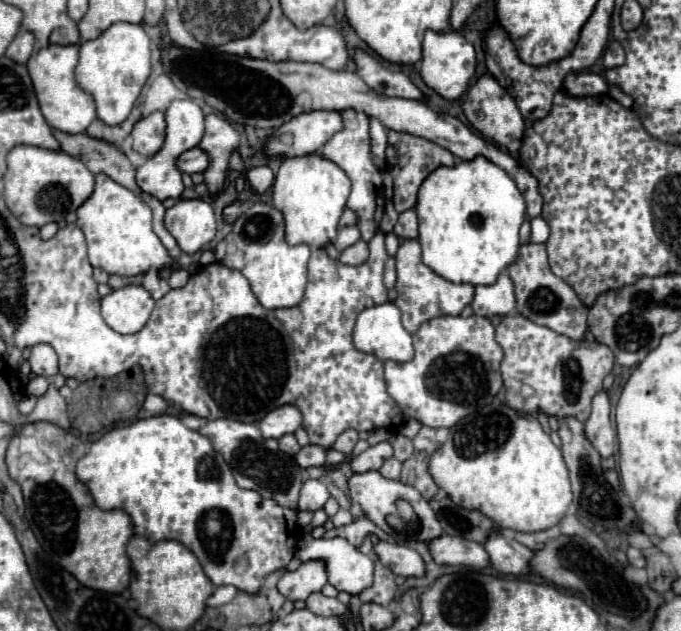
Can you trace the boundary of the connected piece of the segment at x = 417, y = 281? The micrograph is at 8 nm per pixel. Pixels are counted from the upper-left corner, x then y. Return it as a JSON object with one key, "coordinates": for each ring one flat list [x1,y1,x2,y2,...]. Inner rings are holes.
{"coordinates":[[405,239,399,245,399,251,395,255,397,261,397,299,393,301,403,315,403,327,413,335,423,323,435,319,435,317,445,317,445,315,459,315,463,307,471,303,471,297,475,295,473,285,455,285,441,275,433,273,427,265,421,261,421,247,417,239]]}

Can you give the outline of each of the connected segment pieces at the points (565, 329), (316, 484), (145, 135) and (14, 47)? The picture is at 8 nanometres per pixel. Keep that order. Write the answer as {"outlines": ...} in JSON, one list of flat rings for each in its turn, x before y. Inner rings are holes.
{"outlines":[[[523,245,519,249,519,257,513,265,509,265,509,277,515,283,515,295,517,295,517,311,531,319,537,325,549,327,557,333,563,333,571,337,573,341,583,341,587,333,587,313,589,309,579,301,575,291,559,277,553,275,547,261,547,249,545,245]],[[307,479,301,487,301,497,299,497,299,503,297,503,297,509,299,511,317,511,321,509,327,499,329,499,329,491,327,487,323,485,323,481,319,479]],[[155,111,139,119,131,131,133,149,143,157,153,157,165,141,165,117,161,111]],[[19,31,11,41,11,45,7,47,5,55,15,63,27,63,27,59,33,53,33,45,35,45,35,37,29,31]]]}

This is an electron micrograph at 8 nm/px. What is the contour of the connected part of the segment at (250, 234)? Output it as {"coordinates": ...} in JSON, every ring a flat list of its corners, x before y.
{"coordinates":[[257,201,237,217,233,231,215,247,217,263,241,271,265,309,295,307,303,299,307,285,307,261,311,251,307,245,287,245,283,229,283,215,273,205]]}

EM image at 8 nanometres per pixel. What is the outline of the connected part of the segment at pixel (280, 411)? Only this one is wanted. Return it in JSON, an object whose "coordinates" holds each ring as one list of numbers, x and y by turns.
{"coordinates":[[283,405,269,411,267,417,259,423,263,437,267,439,279,439,287,433,295,433,297,427,301,427,301,413,293,405]]}

